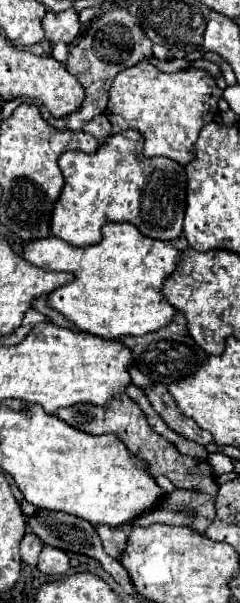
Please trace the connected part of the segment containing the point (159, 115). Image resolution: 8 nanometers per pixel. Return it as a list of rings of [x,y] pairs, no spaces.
[[[140,62],[122,70],[114,78],[108,94],[110,98],[104,114],[112,122],[112,134],[134,128],[144,136],[144,156],[164,156],[182,166],[194,160],[198,132],[204,124],[214,120],[218,114],[218,100],[222,98],[222,90],[206,70],[188,68],[166,74],[150,62]]]

